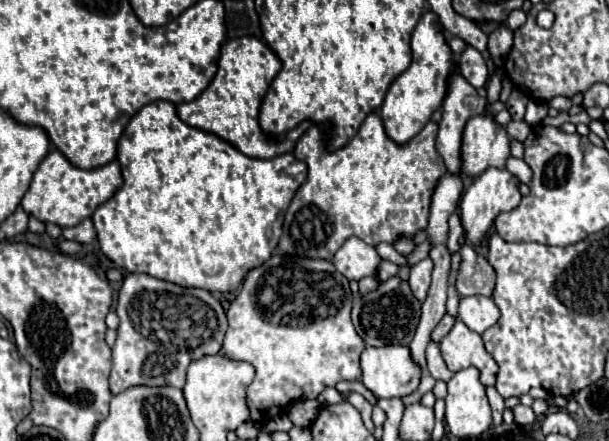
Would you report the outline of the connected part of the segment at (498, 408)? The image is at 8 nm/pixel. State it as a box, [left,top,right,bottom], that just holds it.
[487,387,505,425]

